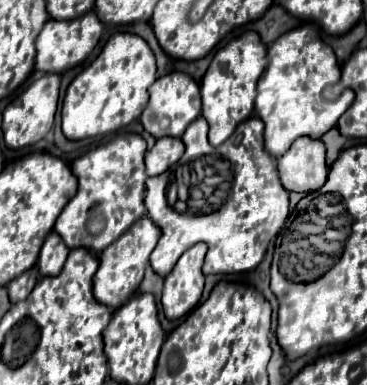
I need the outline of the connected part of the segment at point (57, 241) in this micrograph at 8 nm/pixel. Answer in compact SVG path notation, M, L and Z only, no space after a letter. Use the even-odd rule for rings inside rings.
M51 232L41 248L37 268L43 276L57 276L65 264L65 258L69 254L69 248L63 244L61 236L57 232Z

